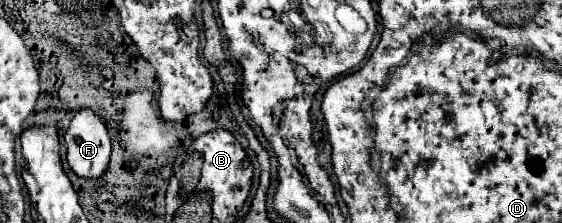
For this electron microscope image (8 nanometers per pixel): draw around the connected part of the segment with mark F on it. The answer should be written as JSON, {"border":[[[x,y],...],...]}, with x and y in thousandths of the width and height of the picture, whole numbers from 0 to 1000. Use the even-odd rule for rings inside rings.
{"border":[[[141,489],[116,596],[119,731],[148,794],[180,794],[198,695],[198,623],[176,516]]]}

